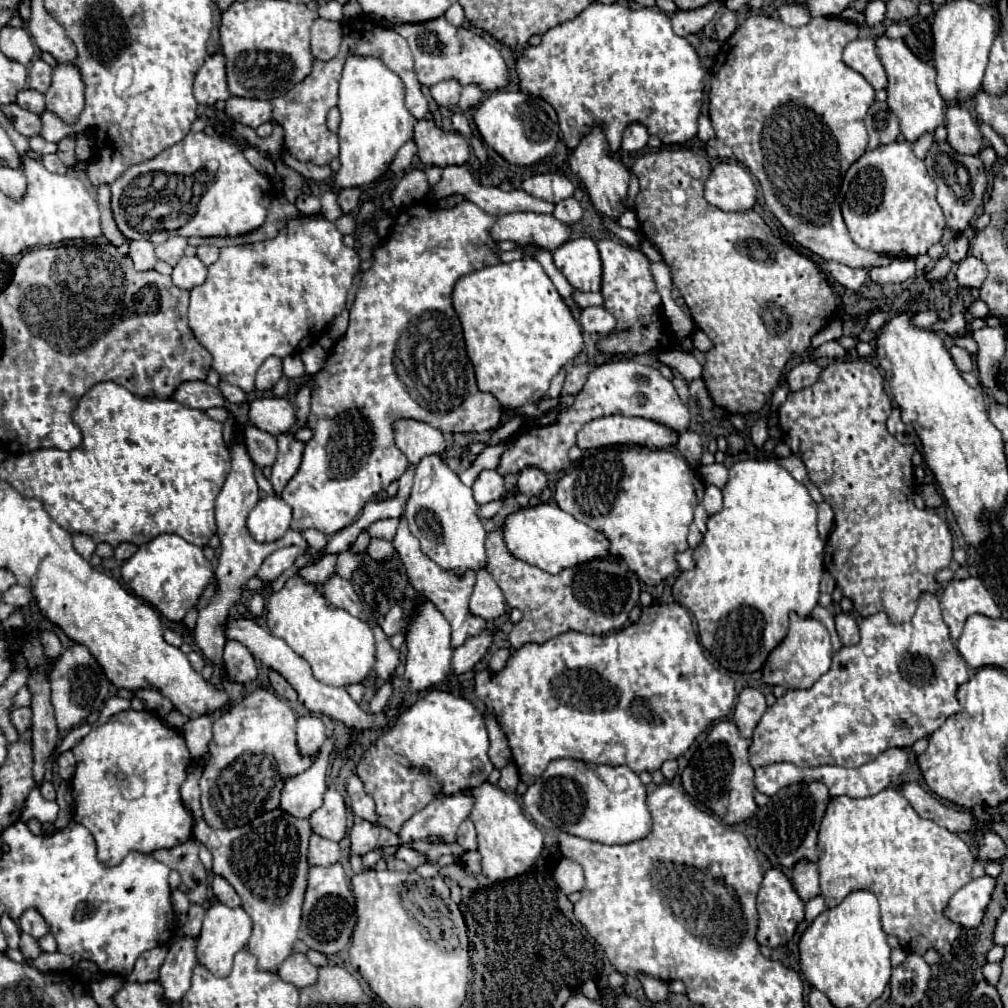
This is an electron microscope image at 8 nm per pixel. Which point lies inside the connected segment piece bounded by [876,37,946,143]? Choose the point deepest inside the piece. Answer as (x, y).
(913, 96)

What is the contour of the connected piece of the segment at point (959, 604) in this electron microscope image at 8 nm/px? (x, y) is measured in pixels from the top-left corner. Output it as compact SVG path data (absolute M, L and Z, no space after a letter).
M978 577L950 581L940 595L940 605L942 617L950 627L950 637L954 641L962 635L962 627L970 615L980 613L992 619L1000 617L1000 609Z

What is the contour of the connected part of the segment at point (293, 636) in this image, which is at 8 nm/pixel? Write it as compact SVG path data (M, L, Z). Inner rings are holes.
M298 573L292 575L278 593L272 593L266 605L268 629L274 637L280 637L288 647L306 659L318 681L344 687L348 683L360 683L374 665L374 635L372 627L340 607L334 607L324 595L318 583L304 581Z

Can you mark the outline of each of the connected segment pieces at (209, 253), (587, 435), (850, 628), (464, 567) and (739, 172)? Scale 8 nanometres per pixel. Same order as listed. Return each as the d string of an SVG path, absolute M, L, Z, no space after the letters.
M202 245L202 247L198 247L198 257L202 259L204 265L212 265L212 263L218 261L220 249L214 247L214 245Z
M610 415L590 421L578 431L576 445L580 449L594 449L604 445L642 445L648 449L672 447L678 441L678 433L662 423L654 423L642 417Z
M836 613L834 621L836 621L836 631L838 631L838 637L840 637L842 645L858 643L858 639L860 639L858 623L850 613Z
M440 455L424 457L418 463L404 517L408 519L412 535L420 541L422 553L434 559L434 563L444 571L464 575L470 569L480 571L486 565L486 531L478 519L478 505L472 497L472 489L466 487L452 469L448 469Z
M720 161L714 165L706 181L704 197L722 211L750 211L756 203L756 185L750 171L736 161Z

